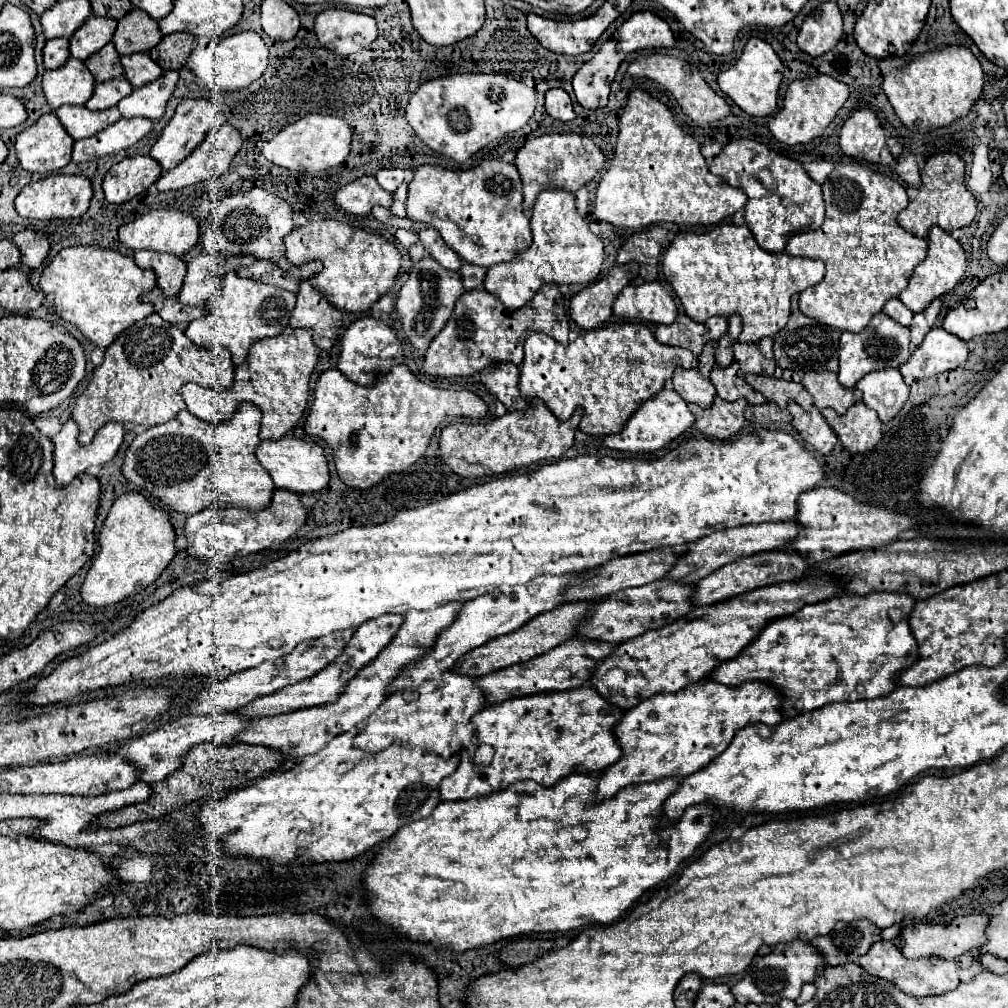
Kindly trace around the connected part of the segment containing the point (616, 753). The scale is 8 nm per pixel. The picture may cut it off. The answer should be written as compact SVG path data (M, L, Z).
M590 685L574 691L508 699L494 707L488 705L472 717L472 725L476 727L478 741L496 749L492 763L476 765L472 759L460 759L458 769L440 783L440 799L464 801L482 797L524 779L550 787L570 773L604 771L622 757L622 749L614 739L614 723L618 723L622 715L624 711L610 707Z

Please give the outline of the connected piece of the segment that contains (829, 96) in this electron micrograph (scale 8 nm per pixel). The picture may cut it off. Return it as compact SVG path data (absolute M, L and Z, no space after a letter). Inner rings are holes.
M818 75L818 77L806 77L806 79L794 79L786 95L782 99L782 107L778 113L772 117L768 123L770 133L786 145L796 145L796 143L808 143L814 137L820 137L822 131L830 125L838 109L844 105L848 99L848 87L846 83L830 77L830 75Z

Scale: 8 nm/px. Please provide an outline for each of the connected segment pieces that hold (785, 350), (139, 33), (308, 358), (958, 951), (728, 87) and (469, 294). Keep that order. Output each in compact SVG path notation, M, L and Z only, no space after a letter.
M792 295L792 315L788 325L774 335L774 359L782 369L794 371L838 371L840 331L806 317L798 309L798 295Z
M132 9L122 21L118 21L112 43L120 55L130 55L150 51L160 43L160 39L162 31L158 29L158 23L146 15L146 11Z
M292 329L274 339L260 339L248 351L242 365L236 367L234 385L222 393L198 387L198 383L186 383L182 387L182 397L192 415L210 421L214 425L224 423L232 417L242 401L250 401L262 411L262 435L260 439L280 439L284 437L302 417L308 403L310 376L318 361L316 345L306 329Z
M968 915L968 917L958 917L952 925L928 925L928 923L916 923L908 925L902 929L902 953L908 959L918 959L926 955L938 955L944 959L954 959L966 951L978 949L986 937L984 929L988 925L988 915Z
M750 37L742 51L742 57L732 67L728 67L726 71L722 71L718 75L718 85L748 115L764 117L764 115L770 115L776 111L782 71L784 71L784 65L782 65L780 57L774 53L772 45L764 39Z
M546 283L542 285L536 295L530 299L530 303L526 303L520 309L508 309L502 305L502 301L496 295L490 295L486 289L474 289L474 291L466 291L454 311L452 317L448 319L448 323L444 325L444 329L434 337L434 341L428 347L428 353L424 357L424 373L432 375L432 377L466 377L472 375L476 371L482 371L484 367L496 365L496 363L514 363L520 365L524 359L524 339L530 331L542 331L546 335L550 335L552 339L560 341L562 345L568 343L568 313L564 307L564 299L562 293L558 289L558 285L554 283Z

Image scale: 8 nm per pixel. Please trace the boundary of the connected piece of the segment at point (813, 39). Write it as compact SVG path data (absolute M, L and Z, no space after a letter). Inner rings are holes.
M834 1L822 3L814 13L810 13L800 31L798 47L812 57L830 51L842 37L842 15Z

